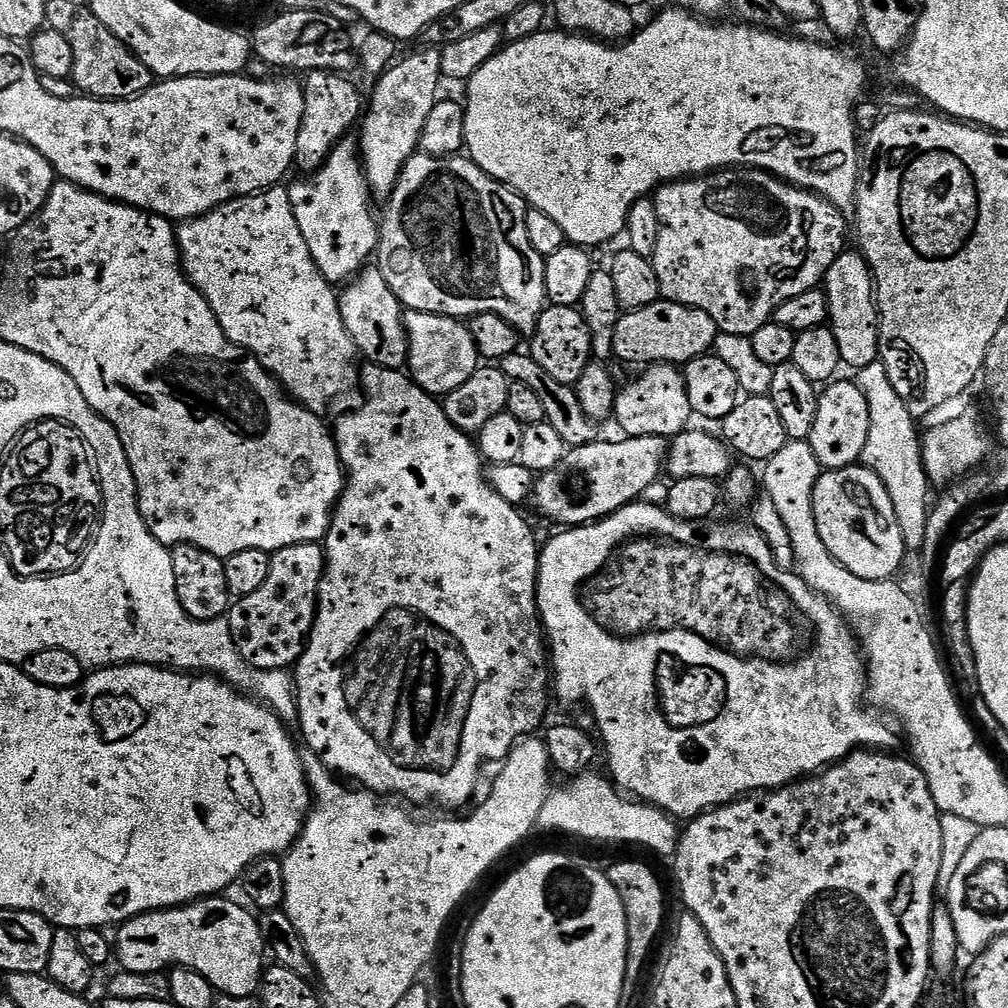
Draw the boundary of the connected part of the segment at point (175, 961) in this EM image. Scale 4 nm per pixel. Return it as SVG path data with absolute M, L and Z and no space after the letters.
M223 895L209 896L205 899L195 901L191 904L186 904L178 908L165 908L162 912L143 912L140 916L134 916L130 920L125 920L123 924L119 925L117 936L114 936L114 956L118 961L120 960L119 967L125 972L142 972L142 973L163 973L165 970L171 970L174 968L189 968L194 970L198 974L202 974L202 978L206 978L206 982L210 982L210 986L214 986L217 993L221 997L233 996L236 1000L244 1000L247 996L255 997L260 991L260 985L264 978L266 971L266 963L264 964L264 956L266 960L266 945L262 934L260 933L259 919L254 915L243 903L235 904L232 900L224 900Z

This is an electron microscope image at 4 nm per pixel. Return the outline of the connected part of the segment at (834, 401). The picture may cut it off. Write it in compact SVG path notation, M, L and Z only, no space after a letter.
M836 378L819 393L816 401L814 430L808 435L808 445L818 454L821 469L850 468L859 461L870 434L870 406L859 383Z

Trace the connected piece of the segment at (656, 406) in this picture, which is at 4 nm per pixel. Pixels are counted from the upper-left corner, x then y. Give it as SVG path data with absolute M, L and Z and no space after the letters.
M654 364L643 369L644 372L637 380L632 380L628 385L621 387L616 393L615 423L620 423L620 428L625 437L630 436L662 436L671 438L679 432L685 431L688 424L694 420L694 413L690 406L690 398L686 394L684 373L675 364Z

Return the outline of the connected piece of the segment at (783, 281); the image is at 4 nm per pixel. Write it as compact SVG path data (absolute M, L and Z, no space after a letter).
M721 168L719 172L710 172L706 176L673 180L671 184L661 184L654 193L660 233L658 246L654 250L651 261L654 274L658 274L658 286L663 299L672 304L685 304L688 308L697 308L710 318L714 318L717 329L726 335L736 335L750 338L762 325L769 323L775 317L778 306L782 302L790 302L790 298L798 298L798 294L806 294L806 290L821 287L822 281L828 275L830 266L840 253L845 251L844 239L849 239L850 224L844 221L845 213L835 208L828 200L823 200L815 192L807 188L798 188L795 184L787 184L785 180L761 168Z

